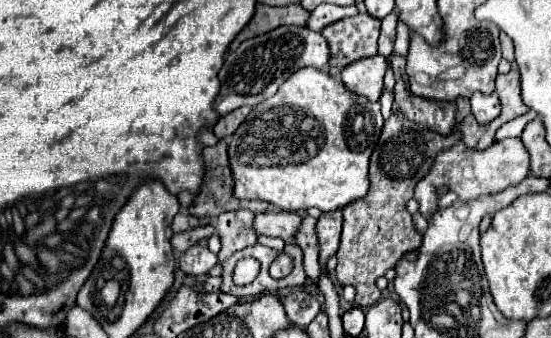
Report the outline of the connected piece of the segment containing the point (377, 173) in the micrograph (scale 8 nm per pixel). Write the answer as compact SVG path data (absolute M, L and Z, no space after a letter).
M391 115L385 121L383 133L371 155L369 179L371 187L363 201L353 201L343 207L343 233L341 247L337 251L337 283L353 285L357 289L359 307L371 307L381 299L381 291L375 281L391 269L405 251L419 249L421 235L415 231L411 215L405 203L413 197L413 187L423 173L431 167L435 153L455 145L461 135L439 135L425 125L415 125L403 115Z

